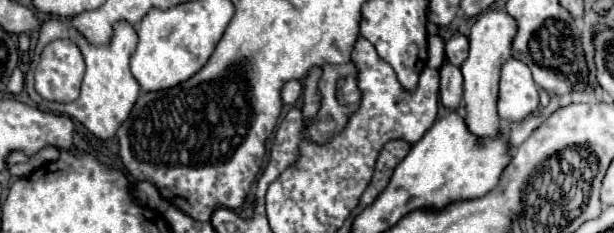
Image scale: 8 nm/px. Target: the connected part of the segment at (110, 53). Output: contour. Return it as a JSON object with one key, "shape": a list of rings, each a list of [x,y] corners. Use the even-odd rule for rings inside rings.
{"shape":[[[48,17],[40,27],[40,37],[38,37],[36,49],[34,49],[32,59],[30,59],[30,71],[26,73],[26,91],[32,97],[32,101],[36,101],[42,109],[78,119],[96,137],[110,139],[116,133],[116,129],[128,119],[128,115],[130,115],[130,111],[132,111],[132,107],[138,99],[138,93],[140,93],[140,85],[134,79],[134,75],[130,73],[130,55],[136,49],[136,39],[138,39],[136,29],[128,21],[118,21],[118,23],[114,23],[114,35],[112,35],[112,41],[108,45],[90,45],[86,41],[86,37],[82,37],[78,33],[78,29],[72,27],[70,19]],[[54,39],[72,39],[72,41],[76,41],[80,45],[80,51],[82,51],[84,59],[86,59],[86,73],[84,73],[80,97],[72,103],[46,103],[42,97],[38,97],[38,93],[34,93],[34,83],[32,83],[34,67],[38,65],[40,51],[44,49],[44,45],[48,45]]]}

